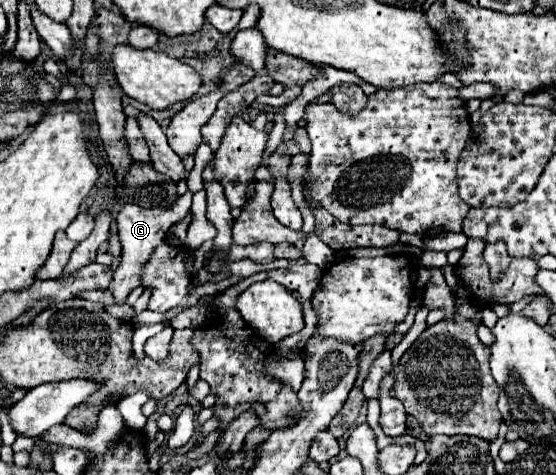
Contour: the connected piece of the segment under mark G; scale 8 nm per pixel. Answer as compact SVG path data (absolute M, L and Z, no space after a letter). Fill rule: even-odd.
M188 191L176 201L174 209L172 207L170 209L146 209L146 207L140 207L136 203L128 203L128 201L122 201L122 199L118 201L120 211L118 211L118 217L116 217L116 225L118 225L118 235L120 235L120 243L122 243L122 263L114 271L114 279L108 287L108 291L114 297L114 303L124 303L126 297L130 295L130 291L140 285L142 265L148 261L152 249L164 239L168 229L188 215L190 203L192 203L192 195L188 195Z

